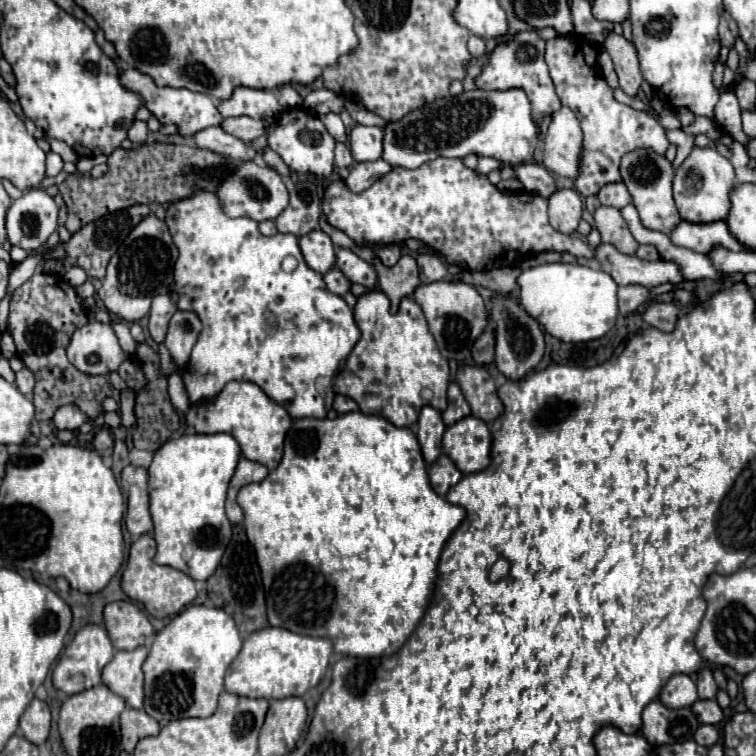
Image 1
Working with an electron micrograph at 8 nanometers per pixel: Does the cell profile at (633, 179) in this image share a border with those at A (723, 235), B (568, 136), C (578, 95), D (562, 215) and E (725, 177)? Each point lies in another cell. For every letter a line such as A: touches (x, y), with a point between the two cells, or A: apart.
A: touches (674, 227)
B: apart
C: touches (634, 149)
D: apart
E: touches (673, 196)

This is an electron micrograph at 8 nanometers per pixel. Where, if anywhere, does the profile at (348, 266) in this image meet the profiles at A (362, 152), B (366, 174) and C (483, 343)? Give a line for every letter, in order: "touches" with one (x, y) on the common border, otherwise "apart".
A: apart
B: apart
C: apart

